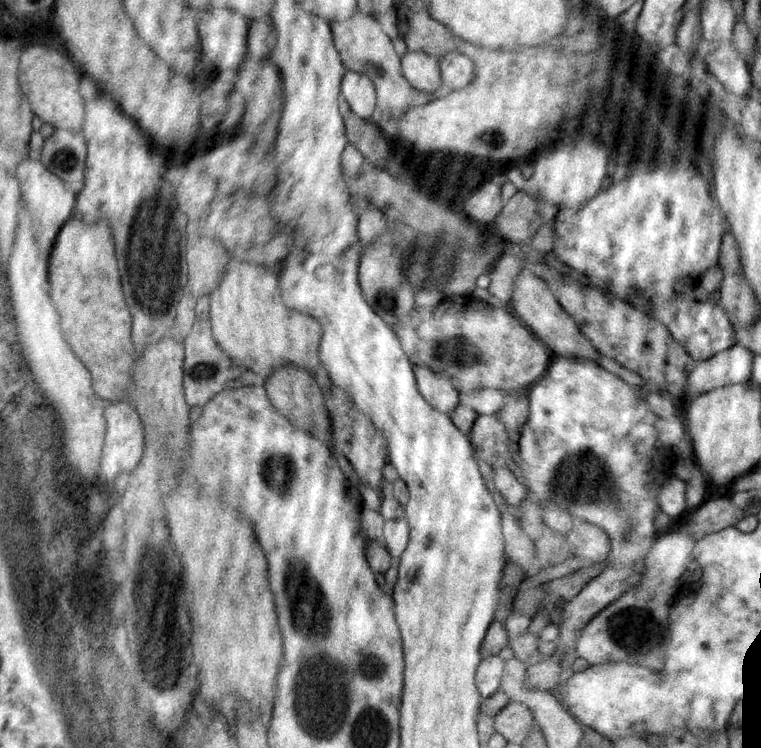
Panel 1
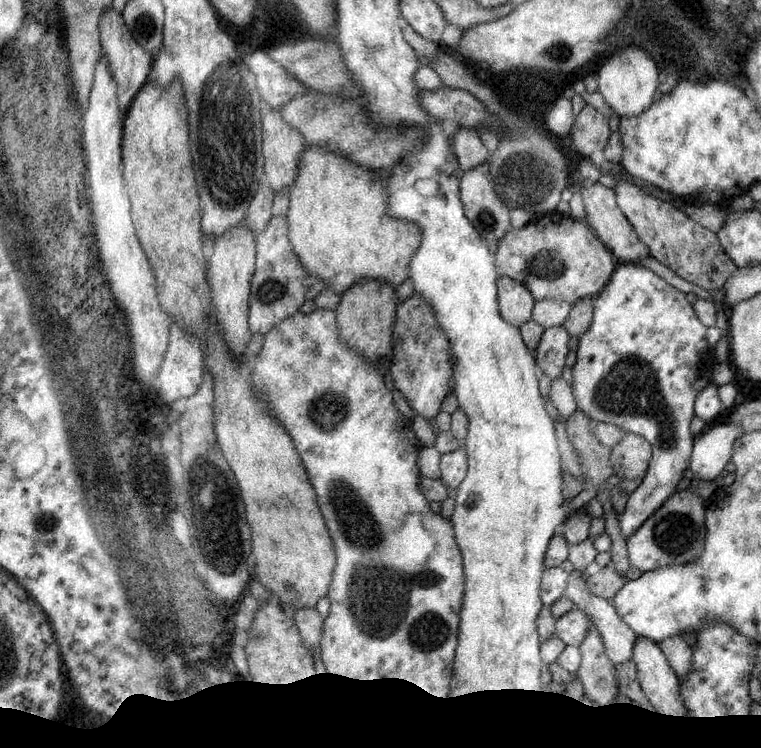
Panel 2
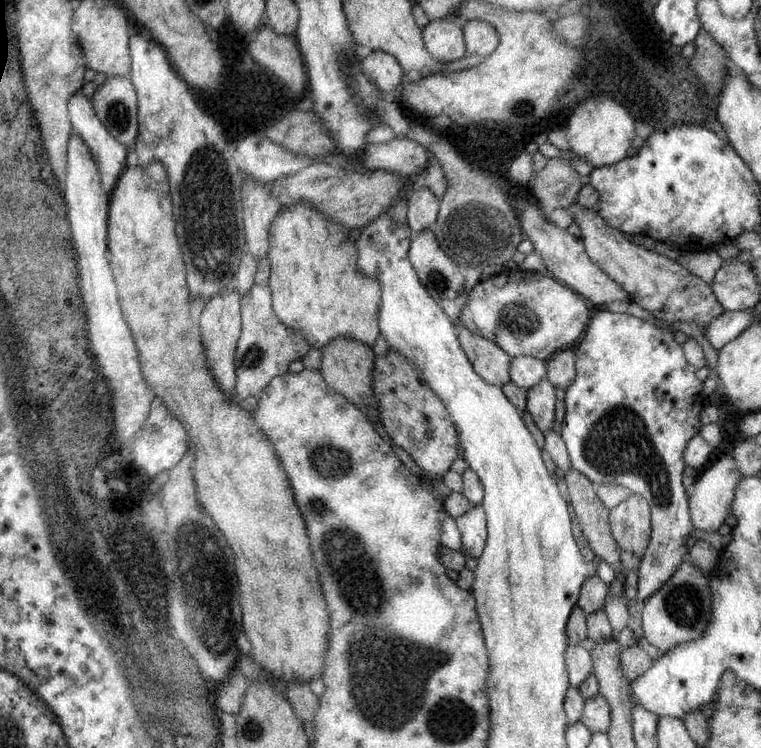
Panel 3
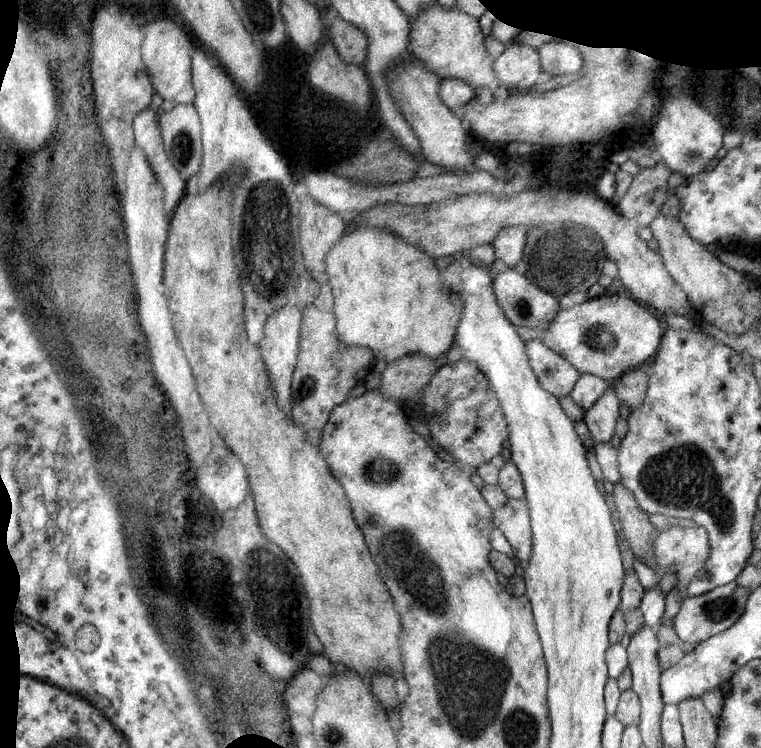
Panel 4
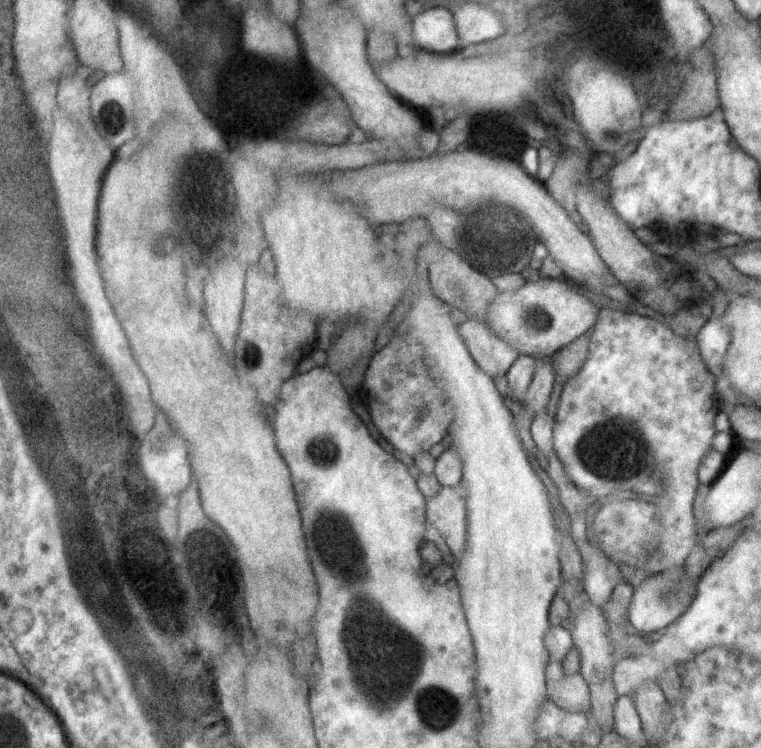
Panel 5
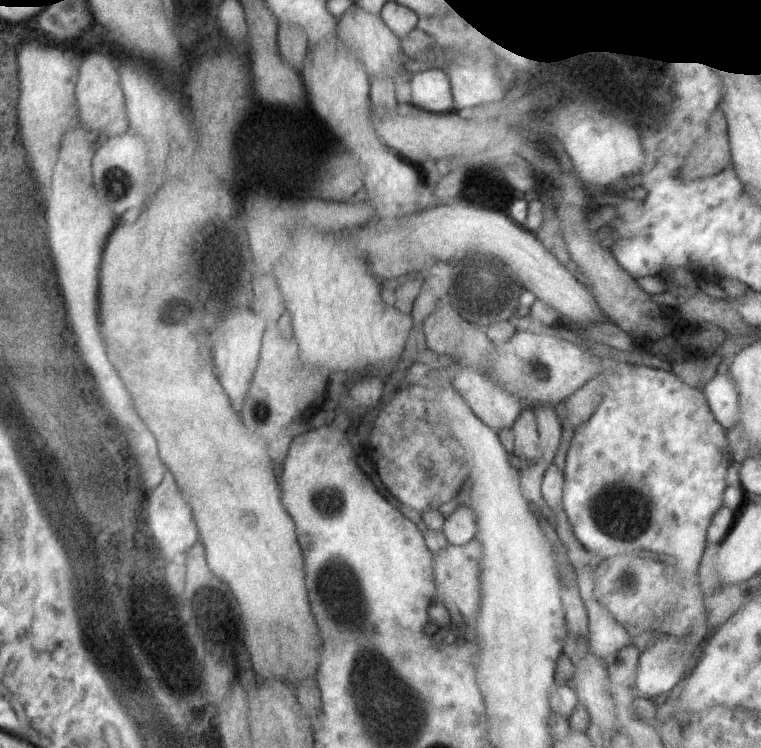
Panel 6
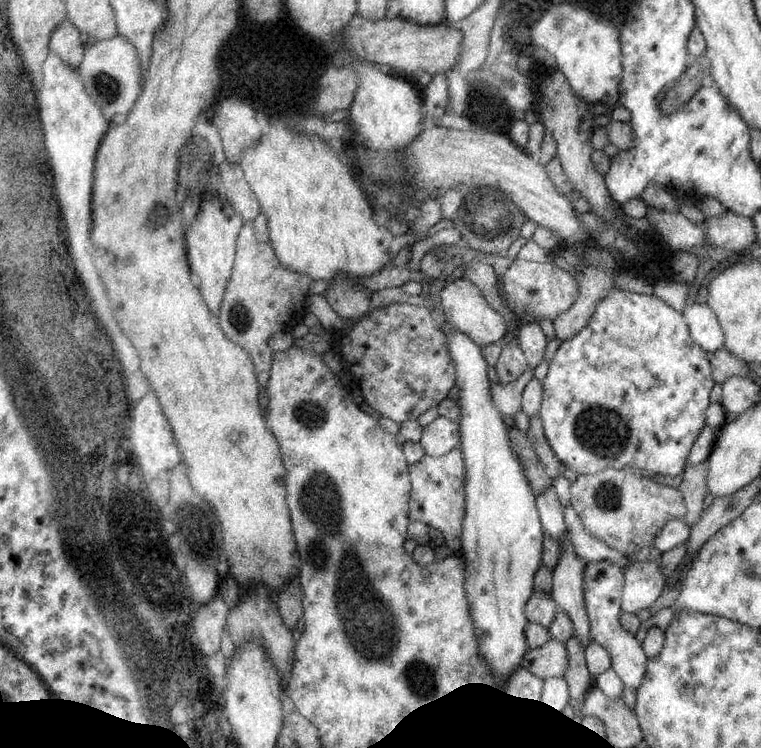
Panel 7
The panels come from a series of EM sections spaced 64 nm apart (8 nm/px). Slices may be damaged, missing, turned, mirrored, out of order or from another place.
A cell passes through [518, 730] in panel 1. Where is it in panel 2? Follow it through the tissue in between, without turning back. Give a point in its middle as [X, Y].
[572, 628]

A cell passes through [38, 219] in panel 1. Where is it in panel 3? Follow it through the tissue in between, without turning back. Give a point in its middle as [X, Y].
[113, 156]

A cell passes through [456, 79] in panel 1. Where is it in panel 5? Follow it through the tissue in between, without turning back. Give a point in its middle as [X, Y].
[478, 22]

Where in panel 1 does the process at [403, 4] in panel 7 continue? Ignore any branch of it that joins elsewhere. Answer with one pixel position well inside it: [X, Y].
[422, 71]

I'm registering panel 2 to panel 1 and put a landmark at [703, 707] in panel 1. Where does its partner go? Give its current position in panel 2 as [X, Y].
[745, 615]

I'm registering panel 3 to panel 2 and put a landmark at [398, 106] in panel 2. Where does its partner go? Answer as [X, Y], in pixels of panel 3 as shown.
[359, 166]

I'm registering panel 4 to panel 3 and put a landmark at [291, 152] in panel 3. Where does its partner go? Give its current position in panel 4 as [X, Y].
[357, 186]

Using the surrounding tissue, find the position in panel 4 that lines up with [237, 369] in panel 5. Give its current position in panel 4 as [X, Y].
[291, 398]

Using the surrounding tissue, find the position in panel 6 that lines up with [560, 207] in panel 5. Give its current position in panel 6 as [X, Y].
[550, 255]

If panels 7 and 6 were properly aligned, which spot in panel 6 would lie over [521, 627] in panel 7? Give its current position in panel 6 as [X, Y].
[541, 714]

